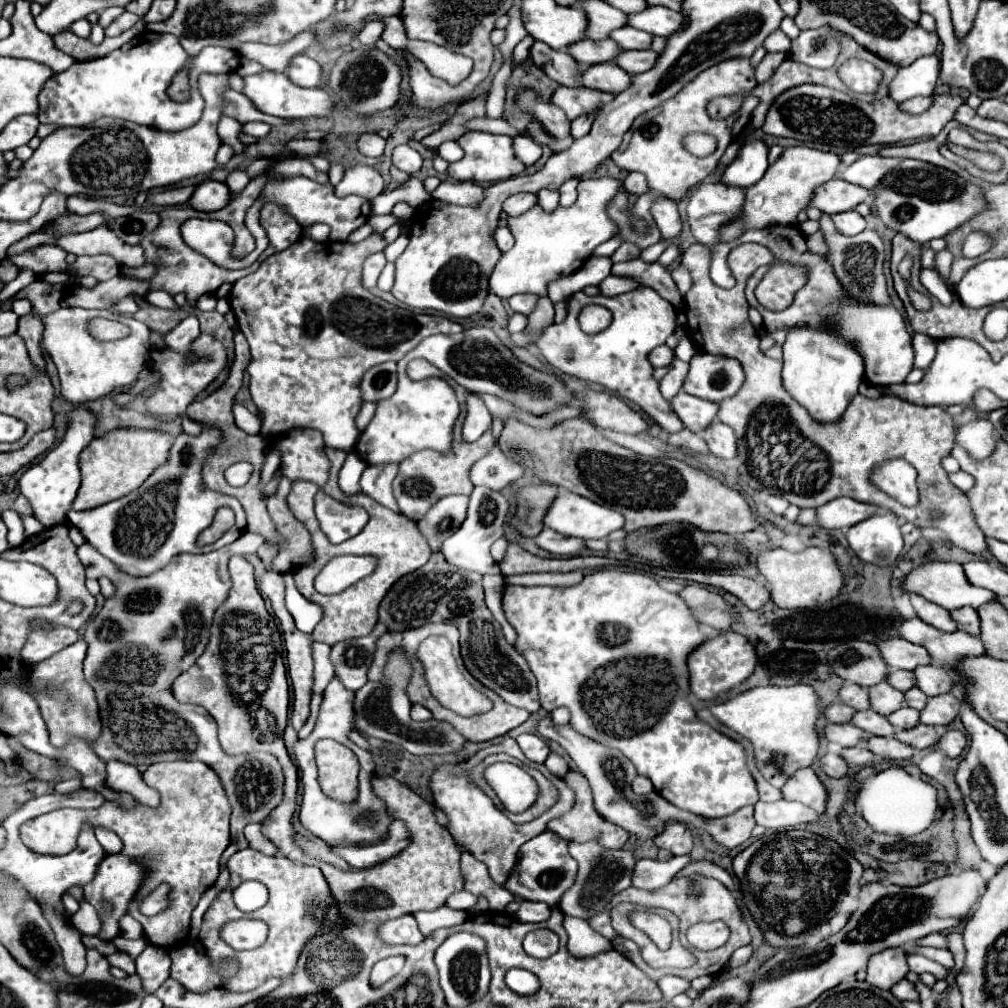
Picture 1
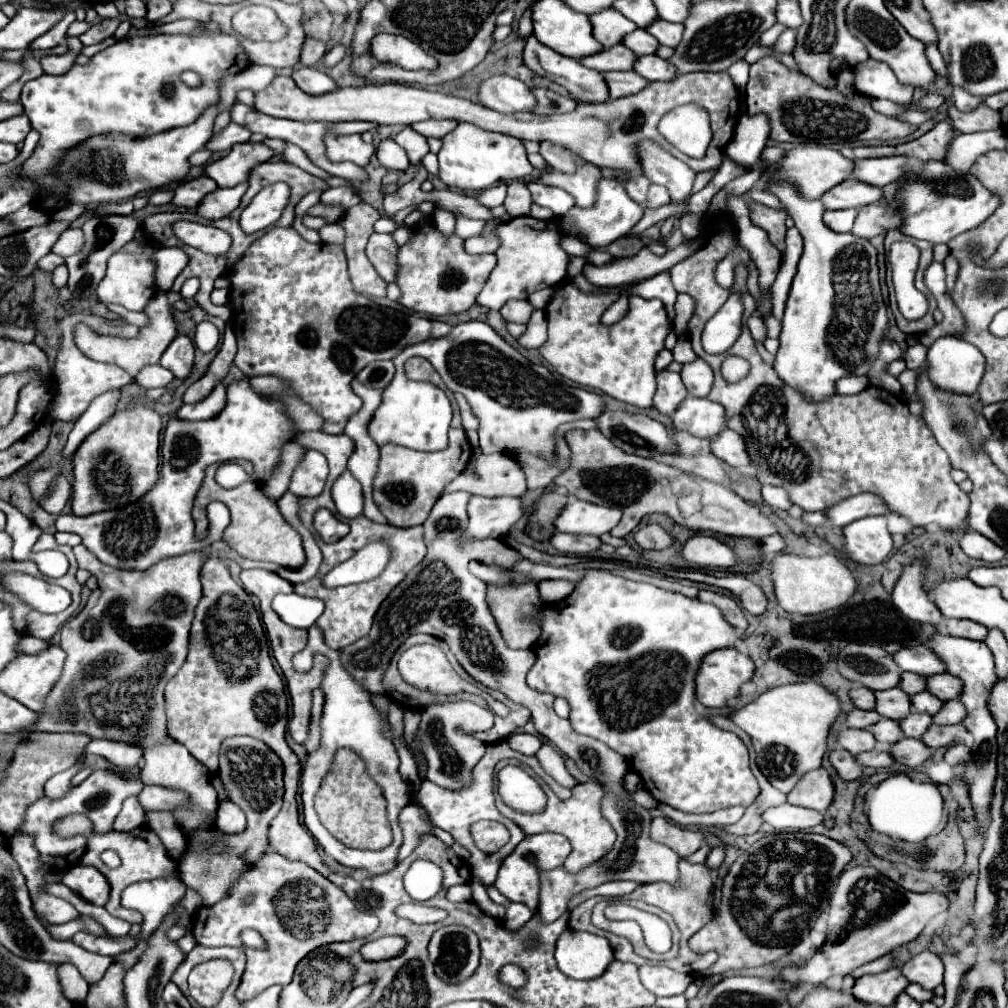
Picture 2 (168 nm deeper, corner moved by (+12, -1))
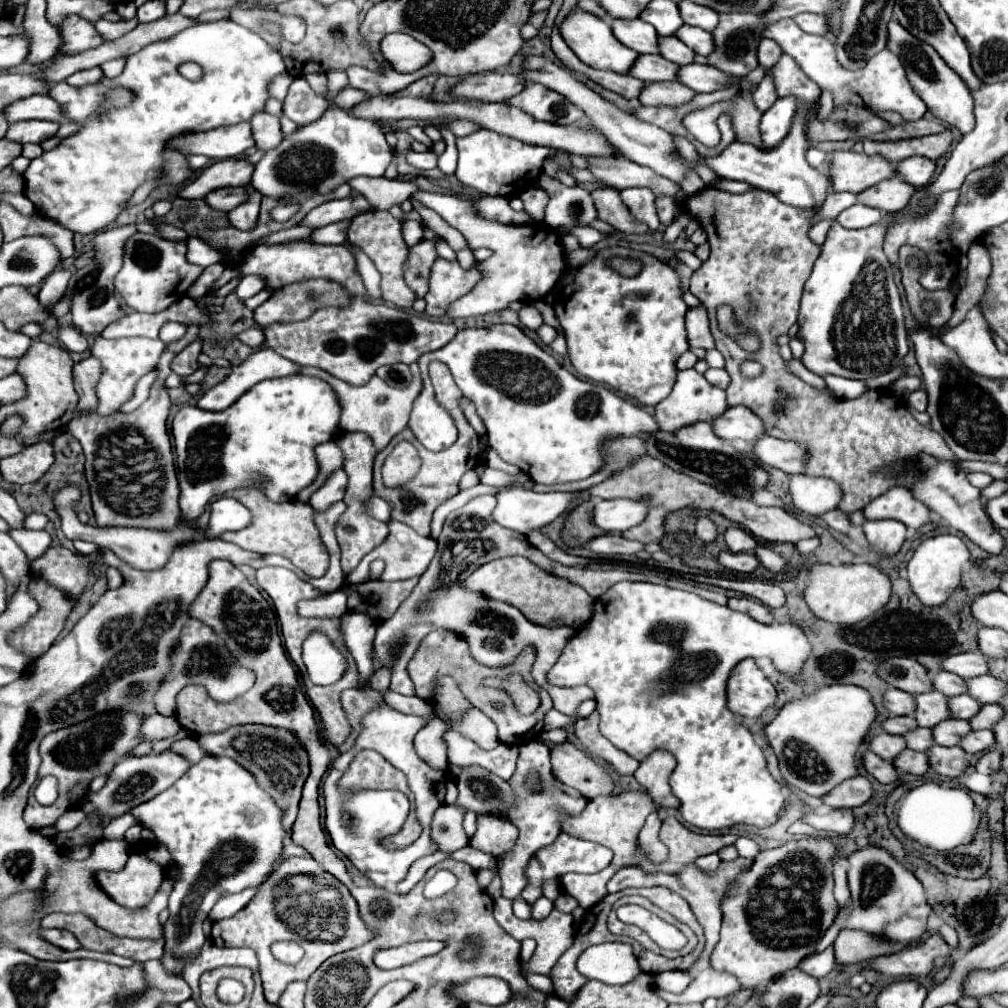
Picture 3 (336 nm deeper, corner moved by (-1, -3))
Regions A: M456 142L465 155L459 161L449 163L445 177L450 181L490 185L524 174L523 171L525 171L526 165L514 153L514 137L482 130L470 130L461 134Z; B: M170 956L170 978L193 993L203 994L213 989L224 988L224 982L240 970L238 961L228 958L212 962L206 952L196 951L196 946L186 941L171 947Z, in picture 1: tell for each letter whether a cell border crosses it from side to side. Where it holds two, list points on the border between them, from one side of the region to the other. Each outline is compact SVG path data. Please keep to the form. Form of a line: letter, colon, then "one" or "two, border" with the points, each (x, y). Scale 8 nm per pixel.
A: one
B: one

